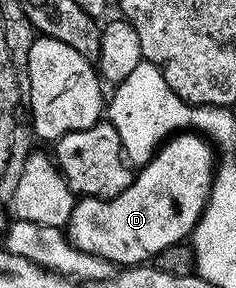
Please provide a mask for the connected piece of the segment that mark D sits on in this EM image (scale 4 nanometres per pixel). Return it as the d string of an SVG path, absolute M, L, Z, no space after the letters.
M185 130L166 139L151 159L134 175L131 186L110 200L87 196L76 201L67 225L69 243L87 254L102 256L115 266L141 266L152 261L161 250L180 244L192 233L209 201L215 171L215 148L206 137Z

